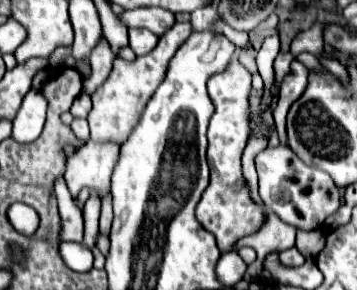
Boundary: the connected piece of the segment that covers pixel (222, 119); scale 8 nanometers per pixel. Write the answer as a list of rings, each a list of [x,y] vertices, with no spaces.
[[[236,57],[230,59],[228,67],[222,73],[216,73],[208,79],[208,95],[216,107],[208,127],[210,185],[202,193],[202,199],[196,207],[196,219],[206,231],[210,231],[216,237],[222,253],[234,251],[238,239],[258,233],[266,221],[262,207],[250,197],[250,187],[242,175],[242,153],[250,139],[250,125],[252,129],[256,129],[258,125],[256,111],[262,99],[262,93],[252,91],[252,101],[250,101],[250,91],[252,91],[252,75]]]

